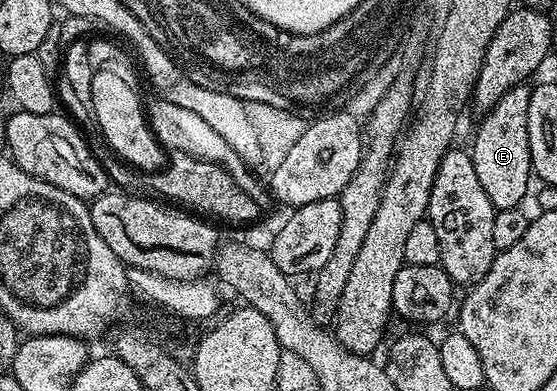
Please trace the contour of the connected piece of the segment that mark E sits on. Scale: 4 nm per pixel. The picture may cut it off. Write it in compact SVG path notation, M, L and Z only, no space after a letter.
M523 84L504 92L490 111L481 117L482 123L474 134L474 147L468 153L476 168L476 176L495 210L519 208L530 190L532 167L528 140L528 100L531 87Z

